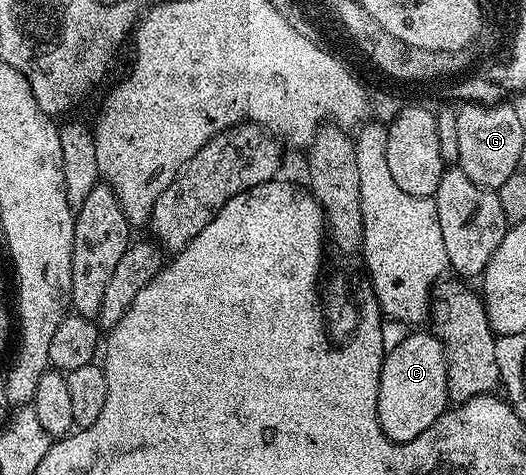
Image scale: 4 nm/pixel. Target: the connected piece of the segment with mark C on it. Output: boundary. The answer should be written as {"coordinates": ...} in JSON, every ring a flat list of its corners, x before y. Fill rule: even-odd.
{"coordinates":[[432,332,410,334,403,342,389,347,382,360,380,392,378,393,378,419,380,428,394,442,416,440,448,408,448,372,446,353,442,342]]}

